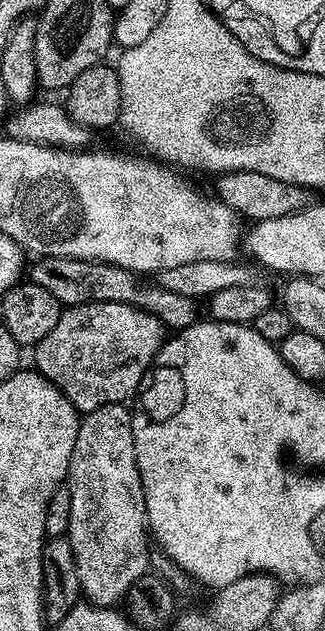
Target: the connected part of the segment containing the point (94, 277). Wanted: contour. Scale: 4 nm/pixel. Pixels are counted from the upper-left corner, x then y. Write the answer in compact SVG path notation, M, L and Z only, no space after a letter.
M43 255L34 258L28 264L27 279L28 282L39 285L39 289L47 289L47 293L51 293L51 297L58 299L65 307L78 307L84 303L126 303L151 313L162 325L174 332L187 329L199 319L198 300L182 297L179 293L171 293L169 289L163 289L155 281L140 283L137 280L140 279L138 272L128 271L110 263L97 263L94 259Z

